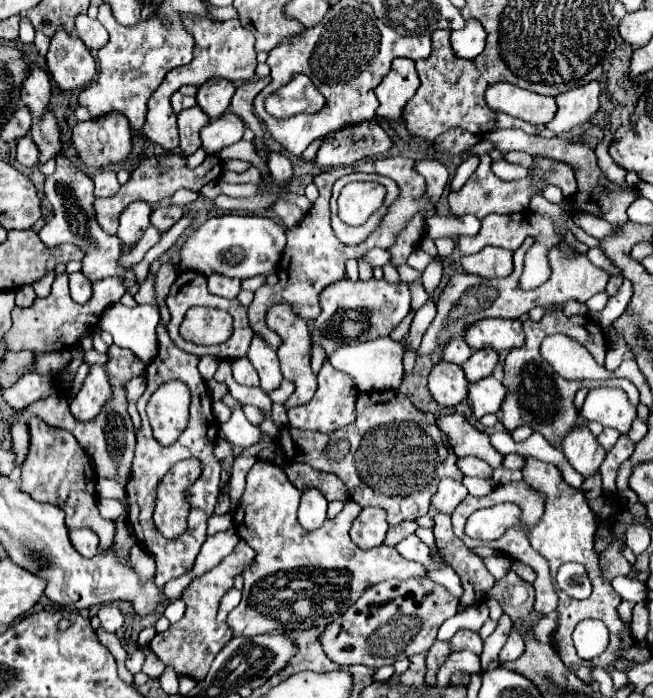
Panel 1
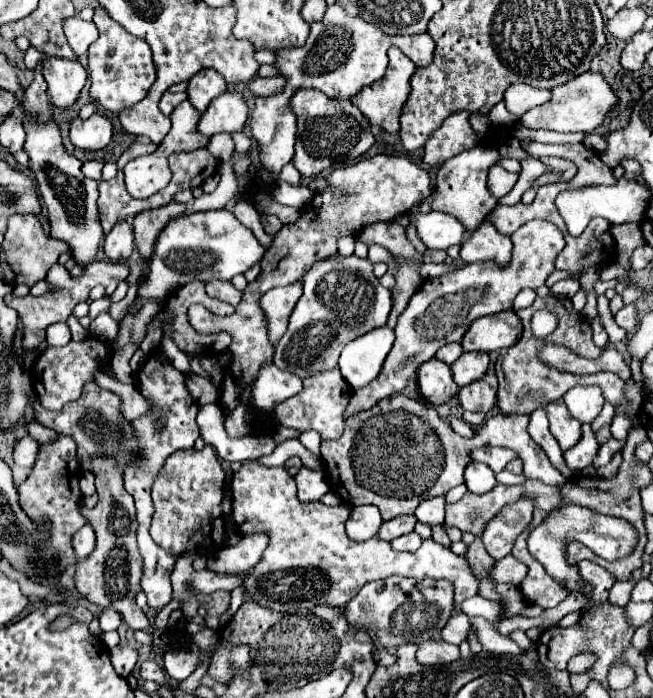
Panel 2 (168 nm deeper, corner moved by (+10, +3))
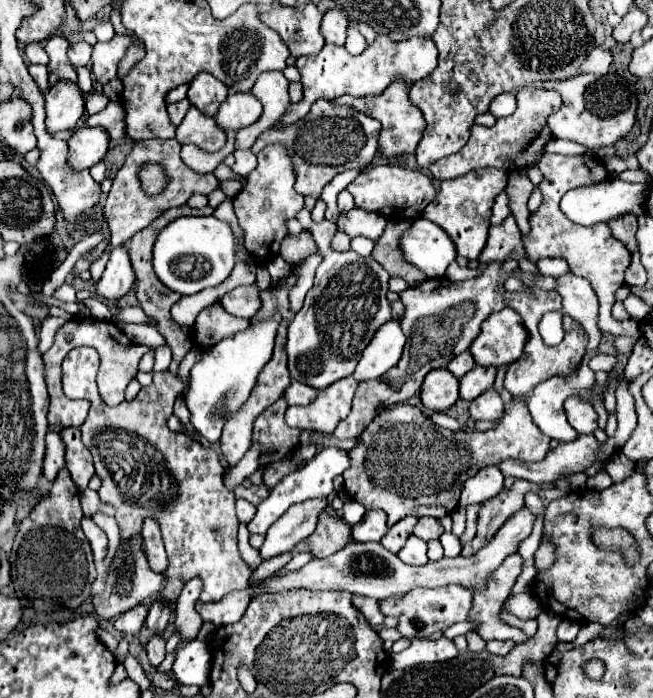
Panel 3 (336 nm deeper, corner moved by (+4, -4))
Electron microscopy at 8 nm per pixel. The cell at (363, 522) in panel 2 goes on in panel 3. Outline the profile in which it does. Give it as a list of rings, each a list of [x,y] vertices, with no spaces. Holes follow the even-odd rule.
[[[370,510],[364,514],[364,518],[352,526],[352,538],[356,542],[380,542],[386,534],[386,512]]]

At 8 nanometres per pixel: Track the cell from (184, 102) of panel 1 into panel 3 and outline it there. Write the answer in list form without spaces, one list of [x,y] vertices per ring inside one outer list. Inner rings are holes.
[[[180,100],[180,102],[176,102],[176,104],[168,104],[170,122],[172,122],[174,126],[180,126],[180,122],[182,122],[182,118],[184,118],[184,114],[186,114],[188,108],[190,108],[190,102],[188,102],[188,100]]]

